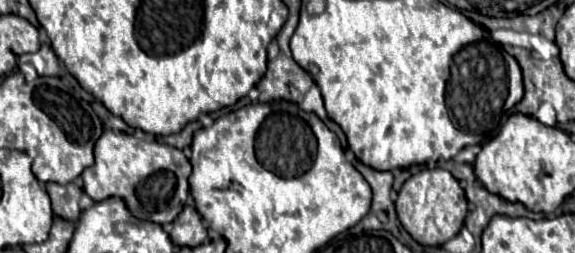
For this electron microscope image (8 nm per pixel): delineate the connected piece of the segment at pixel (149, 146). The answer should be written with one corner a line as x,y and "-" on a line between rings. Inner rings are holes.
106,130
94,146
94,166
82,172
82,190
94,200
110,196
122,198
132,216
156,224
172,222
189,196
188,178
192,172
190,162
180,152
180,168
172,156
172,148
160,142
138,140
134,135
-
182,188
182,192
178,190

